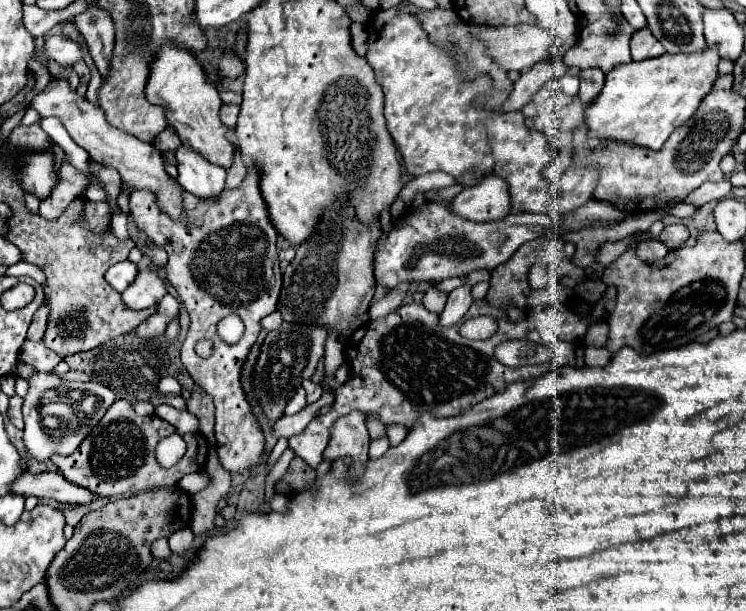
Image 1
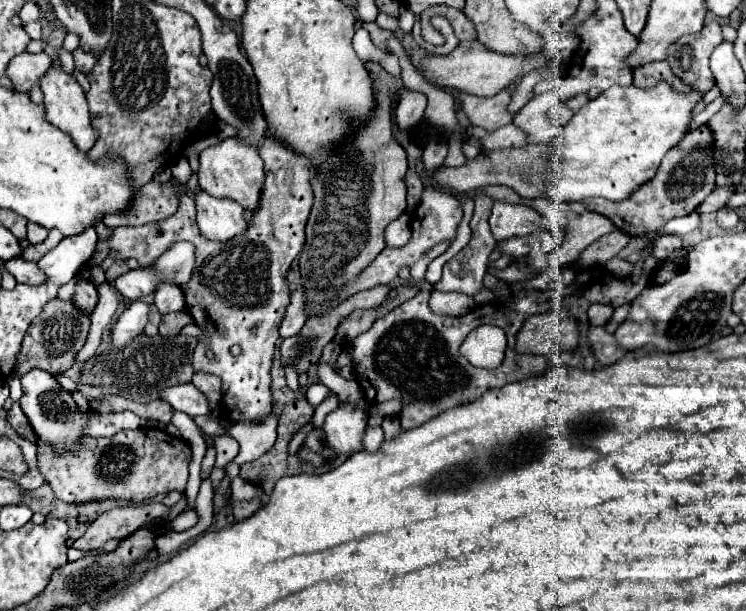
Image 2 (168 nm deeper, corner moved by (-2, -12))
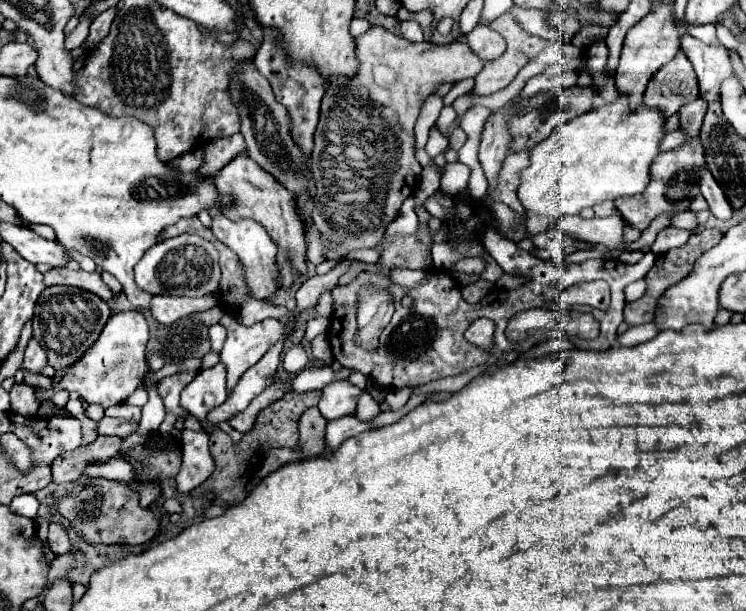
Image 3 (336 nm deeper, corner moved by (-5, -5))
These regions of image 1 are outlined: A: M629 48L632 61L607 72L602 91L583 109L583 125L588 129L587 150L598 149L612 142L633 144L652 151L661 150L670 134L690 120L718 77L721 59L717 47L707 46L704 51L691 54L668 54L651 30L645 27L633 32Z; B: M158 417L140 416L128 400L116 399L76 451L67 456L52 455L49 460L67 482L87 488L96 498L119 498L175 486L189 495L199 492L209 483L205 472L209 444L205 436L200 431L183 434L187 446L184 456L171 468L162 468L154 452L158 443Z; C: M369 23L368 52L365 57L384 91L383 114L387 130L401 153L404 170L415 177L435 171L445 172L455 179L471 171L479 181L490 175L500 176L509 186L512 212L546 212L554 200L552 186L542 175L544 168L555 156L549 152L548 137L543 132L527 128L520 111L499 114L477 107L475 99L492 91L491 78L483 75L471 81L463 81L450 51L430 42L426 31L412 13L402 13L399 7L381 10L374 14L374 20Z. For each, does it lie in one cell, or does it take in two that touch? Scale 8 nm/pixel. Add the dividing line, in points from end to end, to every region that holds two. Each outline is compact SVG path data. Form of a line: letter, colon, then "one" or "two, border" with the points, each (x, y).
A: two, border (665, 53), (657, 57), (632, 61)
B: two, border (204, 471), (186, 473), (176, 485)
C: one

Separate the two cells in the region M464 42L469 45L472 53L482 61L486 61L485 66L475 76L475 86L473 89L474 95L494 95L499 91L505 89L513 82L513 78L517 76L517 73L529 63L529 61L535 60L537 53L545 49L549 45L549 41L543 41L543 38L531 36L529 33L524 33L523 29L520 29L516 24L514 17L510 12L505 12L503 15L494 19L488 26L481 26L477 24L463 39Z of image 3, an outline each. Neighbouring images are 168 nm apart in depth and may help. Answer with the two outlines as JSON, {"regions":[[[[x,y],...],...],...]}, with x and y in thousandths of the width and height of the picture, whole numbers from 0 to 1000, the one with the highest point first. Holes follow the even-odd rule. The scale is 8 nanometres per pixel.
{"regions":[[[[684,20],[674,21],[674,25],[670,25],[666,31],[662,31],[661,36],[657,36],[654,43],[674,61],[678,82],[674,85],[674,92],[669,93],[668,98],[651,103],[645,118],[637,124],[634,152],[635,155],[643,157],[662,155],[677,146],[677,142],[688,134],[688,128],[693,124],[693,119],[696,119],[709,100],[717,98],[720,87],[736,74],[736,67],[728,67],[728,62],[724,64],[724,61],[702,54],[701,47],[697,47],[696,41],[692,39]]],[[[639,39],[621,64],[629,74],[633,87],[646,100],[655,103],[668,98],[678,82],[678,72],[672,57],[657,47],[655,43]]]]}

